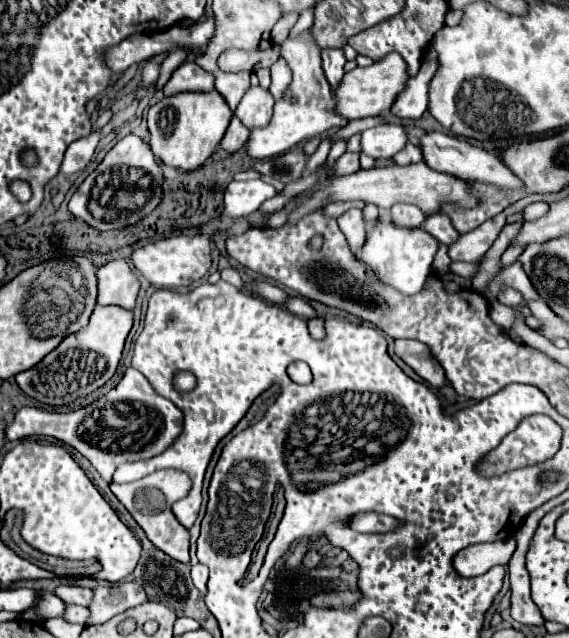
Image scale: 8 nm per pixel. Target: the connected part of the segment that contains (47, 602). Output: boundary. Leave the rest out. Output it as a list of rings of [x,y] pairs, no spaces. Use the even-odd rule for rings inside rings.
[[[43,592],[41,602],[35,606],[43,618],[63,618],[65,614],[65,604],[53,594],[53,592]]]

